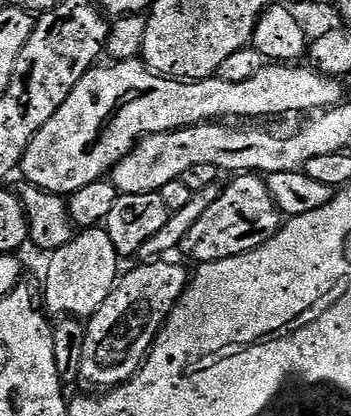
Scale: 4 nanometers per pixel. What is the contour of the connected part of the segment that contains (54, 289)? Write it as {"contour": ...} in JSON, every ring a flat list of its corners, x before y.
{"contour":[[86,228,75,233,71,242,53,251,49,258,42,300,47,313,52,316,89,318,114,290,120,276,120,255,116,252,116,244,112,244,112,236,108,236,104,228]]}

